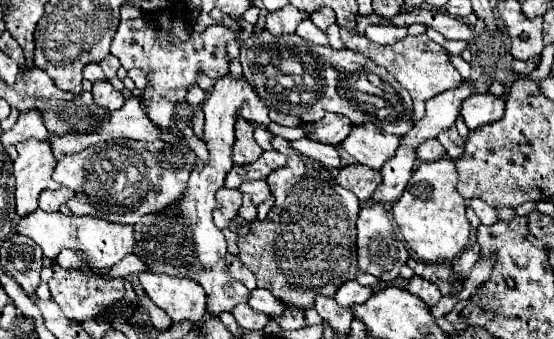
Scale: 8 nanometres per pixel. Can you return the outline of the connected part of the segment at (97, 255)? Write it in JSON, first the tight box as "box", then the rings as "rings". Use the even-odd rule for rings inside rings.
{"box":[16,209,136,269],"rings":[[[36,209],[32,215],[22,217],[16,225],[16,231],[30,237],[50,259],[54,259],[64,247],[80,249],[86,253],[88,265],[98,269],[114,267],[120,259],[124,259],[128,253],[134,251],[134,243],[136,243],[132,225],[110,223],[98,217],[66,217],[62,213],[46,213],[42,209]]]}

